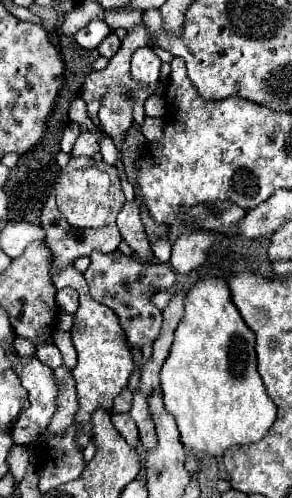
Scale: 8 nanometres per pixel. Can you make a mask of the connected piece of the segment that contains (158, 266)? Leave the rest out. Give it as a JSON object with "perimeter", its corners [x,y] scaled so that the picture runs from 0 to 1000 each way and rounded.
{"perimeter":[[[329,502],[308,510],[308,538],[288,546],[288,558],[308,574],[308,594],[390,622],[445,695],[486,699],[493,691],[534,683],[555,651],[555,627],[521,610],[521,590],[548,578],[575,582],[596,574],[596,542],[555,526],[479,526],[459,514],[425,514],[411,502],[377,510]]]}

